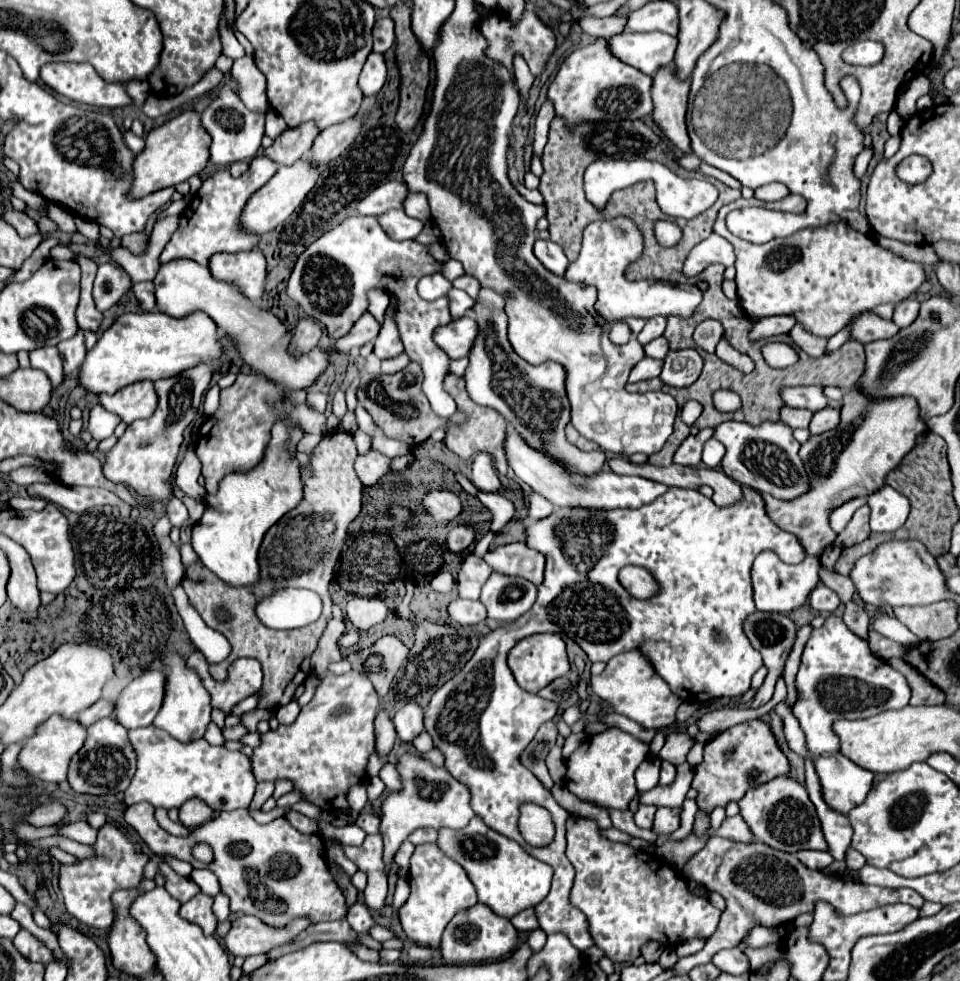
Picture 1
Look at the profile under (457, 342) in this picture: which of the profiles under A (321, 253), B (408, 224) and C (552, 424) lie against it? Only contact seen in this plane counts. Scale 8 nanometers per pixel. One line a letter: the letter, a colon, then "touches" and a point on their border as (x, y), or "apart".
A: touches (437, 343)
B: apart
C: touches (476, 332)

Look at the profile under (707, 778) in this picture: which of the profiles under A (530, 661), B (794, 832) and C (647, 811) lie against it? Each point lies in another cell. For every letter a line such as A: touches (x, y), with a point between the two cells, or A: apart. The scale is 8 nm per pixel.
A: apart
B: touches (761, 784)
C: apart

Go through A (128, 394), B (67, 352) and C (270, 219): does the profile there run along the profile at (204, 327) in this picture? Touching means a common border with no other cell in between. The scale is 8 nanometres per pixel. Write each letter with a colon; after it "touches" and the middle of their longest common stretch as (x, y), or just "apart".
A: touches (126, 386)
B: touches (83, 360)
C: apart

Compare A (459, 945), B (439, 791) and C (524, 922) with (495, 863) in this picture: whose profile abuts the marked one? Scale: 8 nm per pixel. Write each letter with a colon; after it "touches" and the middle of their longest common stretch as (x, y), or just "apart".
A: touches (493, 910)
B: touches (456, 828)
C: touches (521, 910)

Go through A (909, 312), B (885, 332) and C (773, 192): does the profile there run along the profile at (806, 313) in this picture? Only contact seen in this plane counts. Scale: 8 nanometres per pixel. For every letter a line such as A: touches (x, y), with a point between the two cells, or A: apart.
A: touches (902, 300)
B: touches (859, 314)
C: touches (771, 201)

